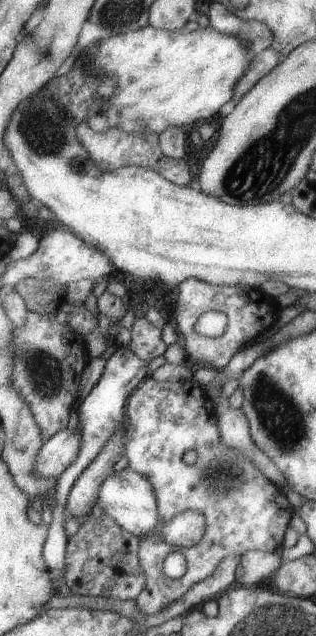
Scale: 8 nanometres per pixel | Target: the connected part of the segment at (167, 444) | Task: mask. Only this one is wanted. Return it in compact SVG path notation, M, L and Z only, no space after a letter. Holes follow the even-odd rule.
M146 375L132 390L125 405L123 455L128 459L128 467L141 473L150 482L155 495L158 521L166 522L184 510L194 510L204 516L205 523L201 538L189 548L167 544L158 537L155 539L154 534L158 534L158 529L162 526L156 526L156 529L153 528L152 531L138 537L136 558L139 559L139 564L145 573L145 584L144 589L133 600L141 618L148 618L178 600L192 585L206 579L225 557L242 557L243 553L250 550L275 553L276 549L282 547L282 535L293 514L291 503L283 491L264 477L248 458L238 457L235 449L223 444L218 431L215 407L205 393L204 388L193 378L157 382ZM188 450L198 453L198 457L204 457L202 463L200 459L195 459L194 465L184 463L181 457ZM218 467L228 467L232 475L224 485L218 481L218 477L214 477L216 475L214 471L218 471ZM171 551L180 552L186 560L184 575L175 580L161 575L162 562Z

